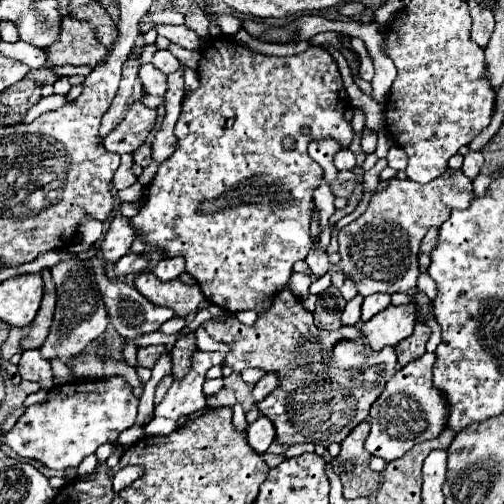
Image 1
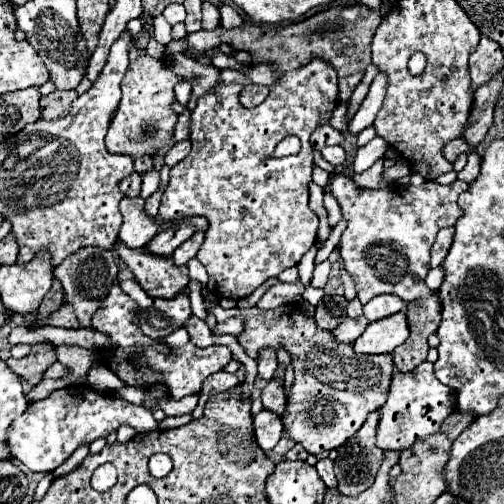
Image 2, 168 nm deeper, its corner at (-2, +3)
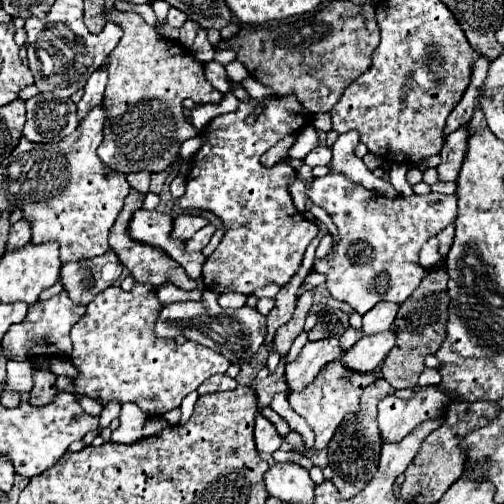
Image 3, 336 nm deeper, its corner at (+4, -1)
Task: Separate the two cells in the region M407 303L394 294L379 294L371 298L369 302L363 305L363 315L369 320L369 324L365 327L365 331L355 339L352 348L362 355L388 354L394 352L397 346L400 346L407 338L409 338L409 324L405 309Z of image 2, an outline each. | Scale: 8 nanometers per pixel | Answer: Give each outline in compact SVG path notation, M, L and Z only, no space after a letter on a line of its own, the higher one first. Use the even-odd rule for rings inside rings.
M379 294L363 305L363 315L369 322L375 322L396 312L405 311L406 307L407 303L394 294Z
M405 311L369 322L365 331L355 339L352 348L362 355L388 354L394 352L409 338L409 324Z

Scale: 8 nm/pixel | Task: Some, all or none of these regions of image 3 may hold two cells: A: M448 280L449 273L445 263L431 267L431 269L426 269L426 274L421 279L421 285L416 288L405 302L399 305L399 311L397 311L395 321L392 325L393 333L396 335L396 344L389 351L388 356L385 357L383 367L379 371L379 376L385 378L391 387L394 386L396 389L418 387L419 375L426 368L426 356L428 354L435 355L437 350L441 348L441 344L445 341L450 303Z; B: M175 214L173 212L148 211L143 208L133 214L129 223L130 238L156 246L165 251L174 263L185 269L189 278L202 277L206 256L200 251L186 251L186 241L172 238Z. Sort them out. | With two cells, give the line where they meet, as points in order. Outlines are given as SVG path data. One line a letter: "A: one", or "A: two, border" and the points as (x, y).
A: one
B: one

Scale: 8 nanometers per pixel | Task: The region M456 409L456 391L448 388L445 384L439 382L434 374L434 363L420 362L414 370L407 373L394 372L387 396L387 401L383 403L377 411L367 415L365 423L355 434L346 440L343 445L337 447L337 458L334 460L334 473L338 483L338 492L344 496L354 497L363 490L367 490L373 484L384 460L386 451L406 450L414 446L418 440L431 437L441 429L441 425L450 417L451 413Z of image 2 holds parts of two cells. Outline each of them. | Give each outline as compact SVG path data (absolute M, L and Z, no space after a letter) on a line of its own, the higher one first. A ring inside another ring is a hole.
M420 362L407 373L394 372L387 401L377 409L379 422L376 433L376 446L381 450L406 450L418 440L431 437L441 429L441 425L456 409L456 391L439 382L434 374L434 363Z
M375 411L367 415L365 423L355 434L337 447L337 458L334 460L334 473L338 483L338 492L344 496L354 497L373 484L384 460L384 450L376 446L376 433L379 414Z

